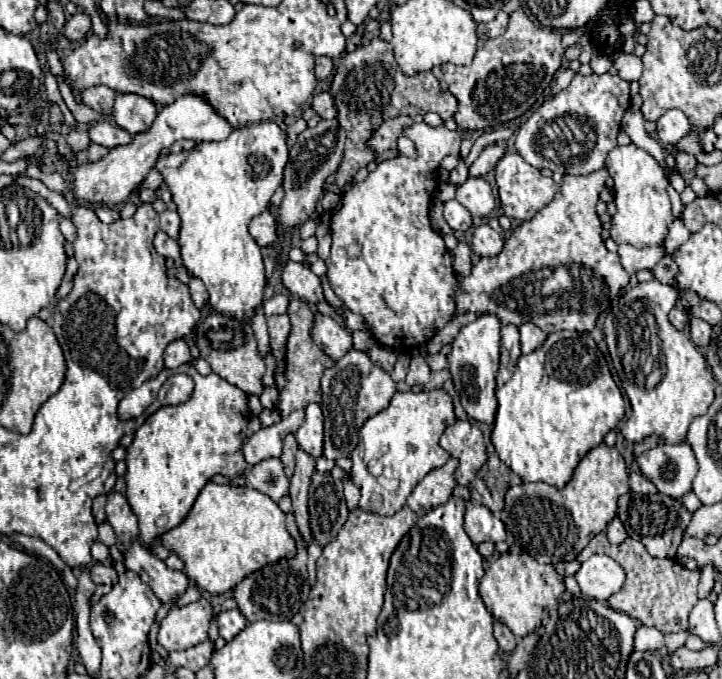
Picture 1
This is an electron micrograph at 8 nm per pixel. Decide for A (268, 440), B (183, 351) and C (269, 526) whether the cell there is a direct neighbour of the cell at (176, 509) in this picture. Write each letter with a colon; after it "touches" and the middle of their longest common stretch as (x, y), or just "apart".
A: touches (243, 454)
B: touches (181, 364)
C: touches (185, 516)

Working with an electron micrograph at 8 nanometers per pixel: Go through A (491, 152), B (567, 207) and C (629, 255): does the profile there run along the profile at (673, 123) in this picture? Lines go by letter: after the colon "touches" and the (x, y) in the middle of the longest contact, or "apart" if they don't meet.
A: apart
B: apart
C: apart

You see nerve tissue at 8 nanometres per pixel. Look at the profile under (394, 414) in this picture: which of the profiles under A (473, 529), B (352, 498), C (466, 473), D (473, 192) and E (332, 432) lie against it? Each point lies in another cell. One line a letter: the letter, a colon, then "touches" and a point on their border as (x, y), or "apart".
A: apart
B: touches (357, 487)
C: touches (440, 437)
D: apart
E: touches (367, 419)

